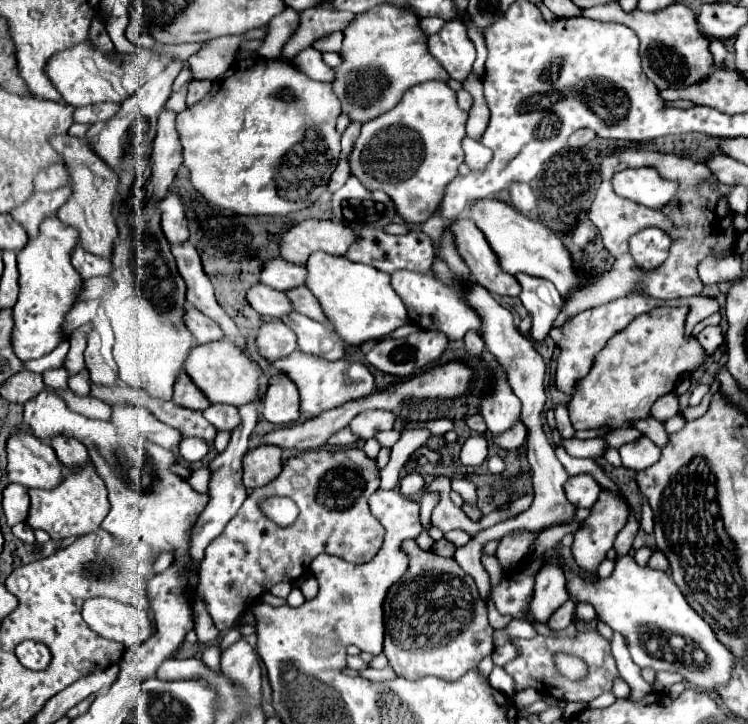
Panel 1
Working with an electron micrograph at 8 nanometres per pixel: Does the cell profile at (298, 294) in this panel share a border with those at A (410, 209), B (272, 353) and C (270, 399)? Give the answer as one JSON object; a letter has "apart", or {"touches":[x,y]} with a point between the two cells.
{"A":"apart","B":"apart","C":"apart"}

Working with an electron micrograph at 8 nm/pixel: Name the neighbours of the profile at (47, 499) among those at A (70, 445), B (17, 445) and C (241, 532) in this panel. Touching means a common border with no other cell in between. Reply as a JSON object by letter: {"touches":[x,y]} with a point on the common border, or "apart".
{"A":{"touches":[78,466]},"B":{"touches":[49,488]},"C":"apart"}

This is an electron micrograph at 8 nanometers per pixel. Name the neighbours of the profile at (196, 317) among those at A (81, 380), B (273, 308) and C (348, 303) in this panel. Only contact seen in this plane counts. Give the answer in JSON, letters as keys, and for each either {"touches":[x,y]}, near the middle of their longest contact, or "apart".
{"A":"apart","B":"apart","C":"apart"}

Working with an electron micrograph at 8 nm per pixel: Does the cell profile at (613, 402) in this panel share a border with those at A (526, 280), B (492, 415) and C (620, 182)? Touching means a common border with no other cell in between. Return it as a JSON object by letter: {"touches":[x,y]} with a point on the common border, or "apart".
{"A":"apart","B":"apart","C":"apart"}

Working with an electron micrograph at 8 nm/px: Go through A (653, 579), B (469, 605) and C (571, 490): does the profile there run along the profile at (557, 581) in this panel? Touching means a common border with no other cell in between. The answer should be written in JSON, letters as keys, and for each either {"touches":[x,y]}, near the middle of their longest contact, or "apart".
{"A":{"touches":[565,581]},"B":"apart","C":"apart"}

